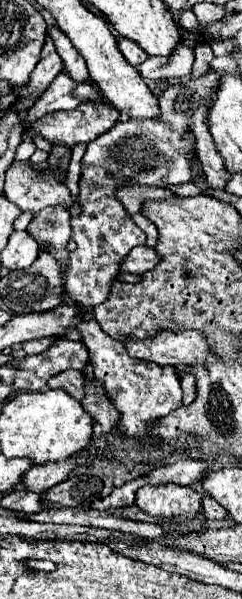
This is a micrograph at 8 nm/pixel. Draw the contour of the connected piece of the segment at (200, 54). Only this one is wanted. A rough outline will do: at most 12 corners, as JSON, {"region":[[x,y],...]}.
{"region":[[209,44],[195,48],[191,78],[199,78],[211,70],[213,60]]}

